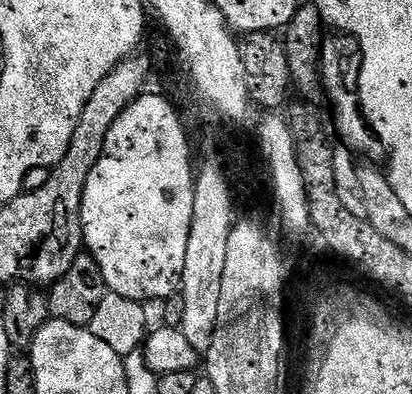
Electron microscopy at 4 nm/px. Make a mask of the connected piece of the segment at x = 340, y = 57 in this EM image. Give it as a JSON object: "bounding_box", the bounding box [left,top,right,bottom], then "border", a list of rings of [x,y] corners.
{"bounding_box":[321,37,385,163],"border":[[[342,37],[342,42],[326,41],[321,47],[321,81],[324,97],[333,105],[333,118],[337,121],[337,130],[341,133],[340,141],[353,153],[365,154],[368,161],[380,163],[385,157],[385,146],[378,141],[376,134],[369,129],[365,115],[361,112],[361,102],[357,91],[357,81],[361,71],[361,49],[356,38]]]}

